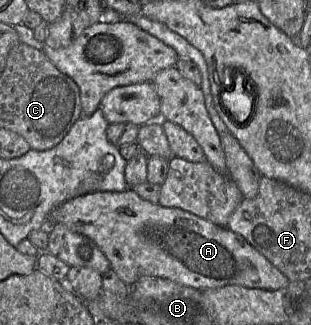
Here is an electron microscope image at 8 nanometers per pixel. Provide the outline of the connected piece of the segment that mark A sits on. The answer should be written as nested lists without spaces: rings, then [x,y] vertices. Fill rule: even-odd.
[[[133,189],[94,192],[72,198],[51,210],[48,223],[49,226],[61,223],[94,241],[109,260],[111,269],[130,290],[142,277],[160,277],[197,290],[240,286],[275,291],[290,283],[266,257],[227,226],[218,226],[179,208],[153,204],[141,198]]]

